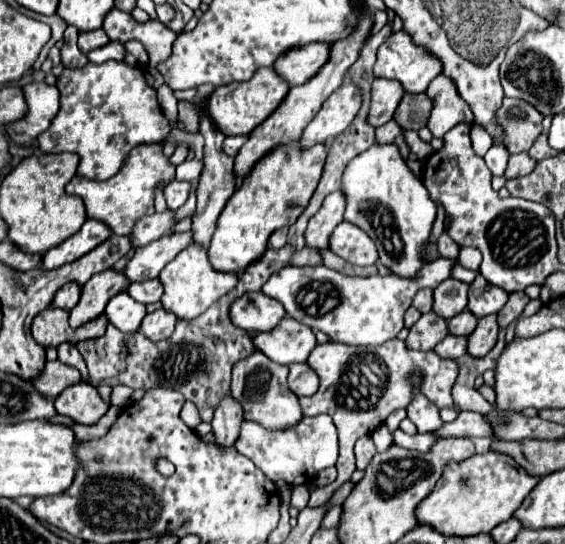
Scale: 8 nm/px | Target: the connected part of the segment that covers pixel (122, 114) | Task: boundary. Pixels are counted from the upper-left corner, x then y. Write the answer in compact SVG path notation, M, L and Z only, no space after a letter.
M106 61L102 65L88 63L82 69L64 69L64 73L58 77L56 83L60 91L60 101L62 107L58 115L52 119L52 125L38 135L38 149L42 153L76 153L80 155L80 165L76 169L76 175L94 179L94 181L104 181L110 179L112 175L118 173L118 169L124 163L124 157L128 155L130 149L138 145L150 145L150 143L160 143L168 137L170 133L170 123L164 117L158 101L156 101L156 91L146 85L142 69L138 67L128 67L120 61Z

